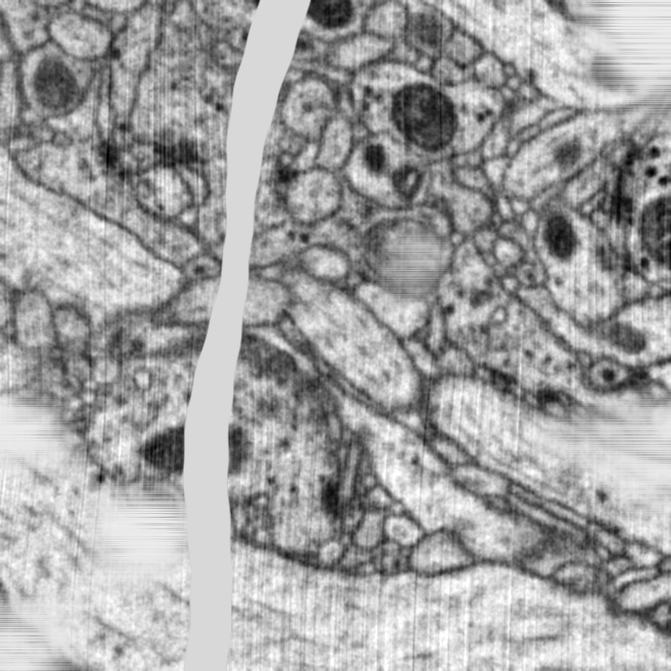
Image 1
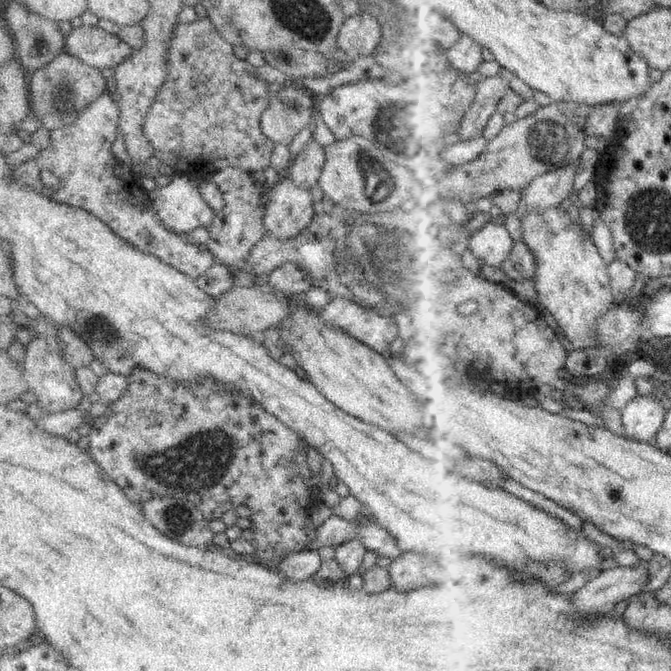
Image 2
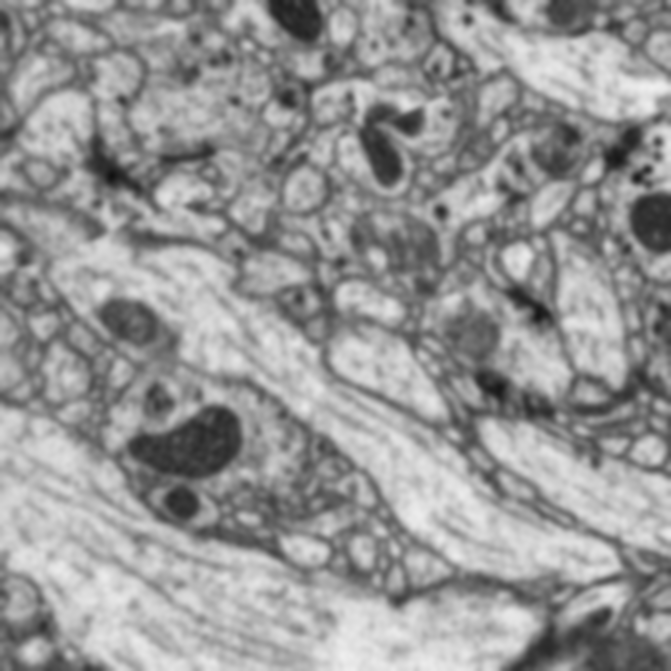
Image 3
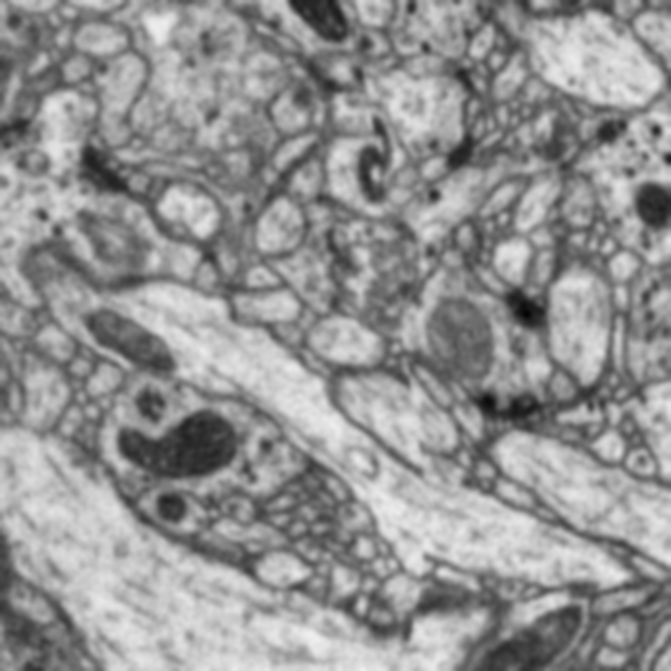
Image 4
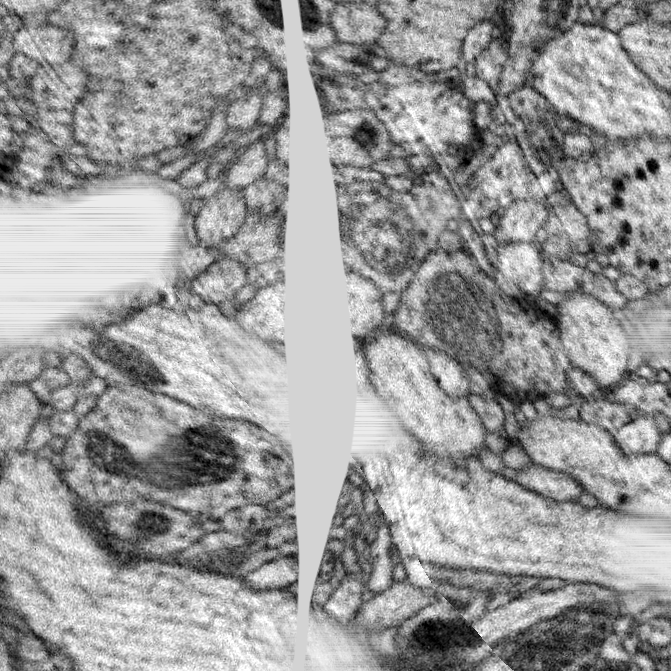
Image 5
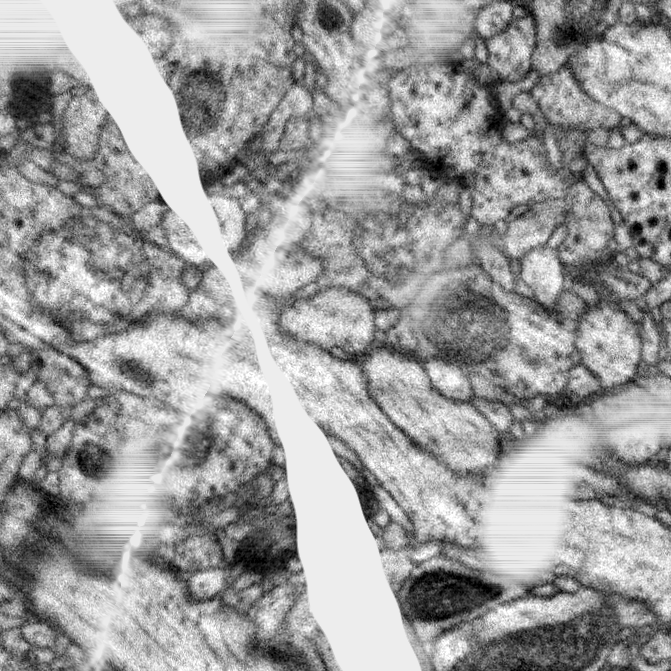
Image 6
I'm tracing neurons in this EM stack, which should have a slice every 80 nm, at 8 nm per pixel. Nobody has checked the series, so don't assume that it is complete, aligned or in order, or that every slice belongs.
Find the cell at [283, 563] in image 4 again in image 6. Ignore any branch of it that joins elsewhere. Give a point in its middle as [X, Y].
[204, 587]

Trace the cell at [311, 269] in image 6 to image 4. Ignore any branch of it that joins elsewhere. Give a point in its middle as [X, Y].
[268, 308]

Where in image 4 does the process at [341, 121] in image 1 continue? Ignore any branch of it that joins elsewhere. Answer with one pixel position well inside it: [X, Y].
[308, 182]

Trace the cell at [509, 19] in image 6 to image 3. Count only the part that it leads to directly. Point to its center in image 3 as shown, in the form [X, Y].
[443, 63]

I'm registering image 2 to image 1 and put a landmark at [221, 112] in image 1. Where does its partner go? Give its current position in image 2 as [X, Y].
[241, 126]

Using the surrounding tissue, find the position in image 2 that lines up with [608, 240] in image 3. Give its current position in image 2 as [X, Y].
[600, 241]

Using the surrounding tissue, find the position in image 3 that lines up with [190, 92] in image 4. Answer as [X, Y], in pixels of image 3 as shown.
[184, 103]

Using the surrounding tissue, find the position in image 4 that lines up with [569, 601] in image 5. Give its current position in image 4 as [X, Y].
[543, 609]

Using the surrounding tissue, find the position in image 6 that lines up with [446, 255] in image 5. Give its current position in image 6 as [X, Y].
[458, 263]

